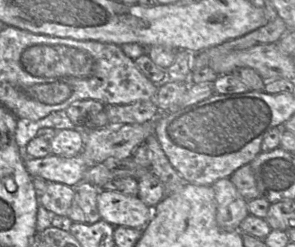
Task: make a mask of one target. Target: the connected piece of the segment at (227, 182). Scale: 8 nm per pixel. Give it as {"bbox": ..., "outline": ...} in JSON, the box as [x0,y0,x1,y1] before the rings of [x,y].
{"bbox":[212,178,249,230],"outline":[[[222,178],[212,185],[216,200],[216,222],[221,230],[239,230],[240,223],[249,215],[248,202],[230,178]]]}

